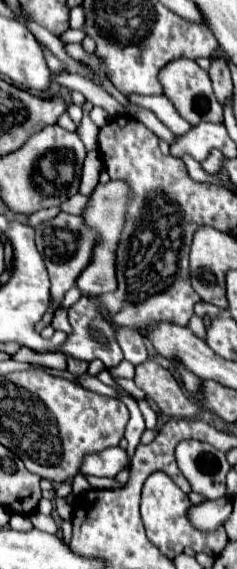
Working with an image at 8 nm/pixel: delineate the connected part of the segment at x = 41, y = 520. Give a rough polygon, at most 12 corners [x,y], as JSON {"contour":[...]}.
{"contour":[[38,510],[28,514],[34,528],[46,530],[50,534],[58,532],[58,526],[50,516]]}

